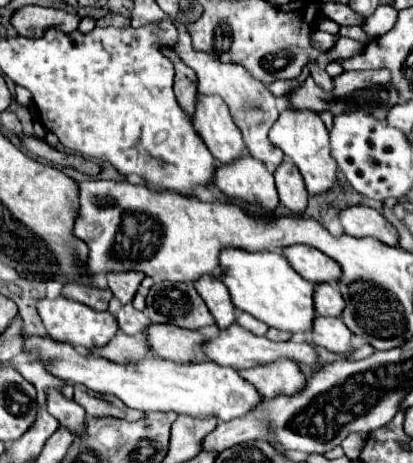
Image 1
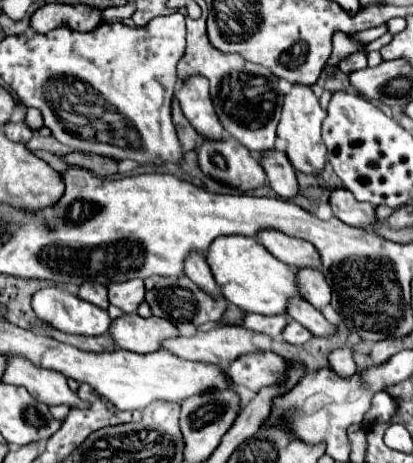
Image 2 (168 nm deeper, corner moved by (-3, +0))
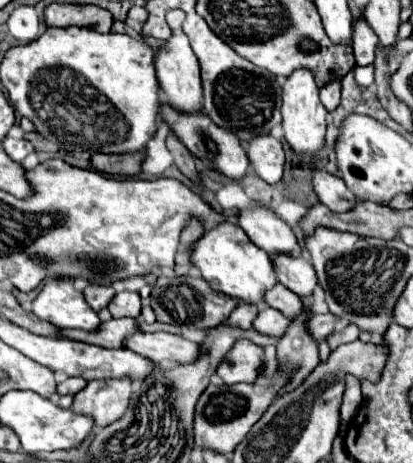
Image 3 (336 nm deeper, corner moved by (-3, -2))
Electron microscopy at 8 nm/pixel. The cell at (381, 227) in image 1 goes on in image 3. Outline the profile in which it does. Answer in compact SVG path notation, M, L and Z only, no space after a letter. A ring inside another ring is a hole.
M326 171L314 173L314 191L322 205L326 205L334 213L346 213L358 205L352 191L346 189L338 175L330 175Z

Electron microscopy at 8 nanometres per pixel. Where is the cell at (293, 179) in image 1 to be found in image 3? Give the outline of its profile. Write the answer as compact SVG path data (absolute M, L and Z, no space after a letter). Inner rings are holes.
M262 135L248 143L248 159L254 171L270 185L278 185L284 175L284 149L272 135Z

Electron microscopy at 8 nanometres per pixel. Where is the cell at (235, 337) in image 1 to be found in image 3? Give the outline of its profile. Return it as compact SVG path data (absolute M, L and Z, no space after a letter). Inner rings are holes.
M134 333L124 341L124 347L154 359L154 363L162 367L192 363L202 353L200 343L170 333Z

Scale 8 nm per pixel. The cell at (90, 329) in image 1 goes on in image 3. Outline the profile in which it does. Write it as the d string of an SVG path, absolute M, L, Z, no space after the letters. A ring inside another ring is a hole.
M70 279L46 281L32 301L32 313L60 329L94 331L100 327L98 313L84 301L84 295L74 289Z

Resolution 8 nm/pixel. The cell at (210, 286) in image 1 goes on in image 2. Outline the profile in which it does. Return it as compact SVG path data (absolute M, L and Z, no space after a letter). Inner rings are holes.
M192 251L188 257L186 257L186 263L184 263L184 273L186 277L190 277L200 289L204 289L206 293L214 295L214 297L220 297L220 289L214 285L214 277L206 265L206 257L202 253L196 253Z

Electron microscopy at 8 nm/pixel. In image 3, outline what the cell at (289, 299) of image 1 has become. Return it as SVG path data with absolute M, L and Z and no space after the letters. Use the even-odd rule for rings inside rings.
M222 223L218 227L210 227L190 251L190 261L200 269L202 277L214 291L248 305L264 305L266 291L278 283L270 255L260 247L256 247L248 239L248 235L234 223Z

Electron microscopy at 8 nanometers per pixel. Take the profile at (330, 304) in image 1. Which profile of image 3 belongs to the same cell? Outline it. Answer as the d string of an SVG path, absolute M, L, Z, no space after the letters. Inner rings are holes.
M276 255L272 257L274 271L278 275L278 281L294 291L300 297L312 295L314 287L318 285L314 267L304 257L290 257L290 255Z

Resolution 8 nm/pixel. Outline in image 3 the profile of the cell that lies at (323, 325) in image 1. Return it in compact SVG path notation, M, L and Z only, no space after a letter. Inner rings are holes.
M280 283L272 291L266 293L266 303L270 307L278 309L288 319L298 319L298 315L304 313L302 299L298 295L294 295L290 289L286 289L284 285L280 285Z

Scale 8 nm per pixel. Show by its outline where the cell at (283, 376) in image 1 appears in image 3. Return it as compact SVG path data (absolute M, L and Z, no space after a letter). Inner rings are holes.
M240 339L222 359L216 373L224 379L226 385L252 383L262 373L262 365L264 365L264 349L246 339Z

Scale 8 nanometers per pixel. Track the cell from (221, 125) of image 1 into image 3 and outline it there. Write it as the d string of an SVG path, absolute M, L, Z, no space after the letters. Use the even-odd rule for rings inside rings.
M173 9L167 12L166 20L172 29L170 41L158 41L158 39L146 39L148 45L156 47L156 77L162 89L162 99L172 105L174 109L180 109L180 113L198 115L202 113L202 79L200 79L200 63L188 43L188 37L182 33L182 23L186 14L180 9Z

